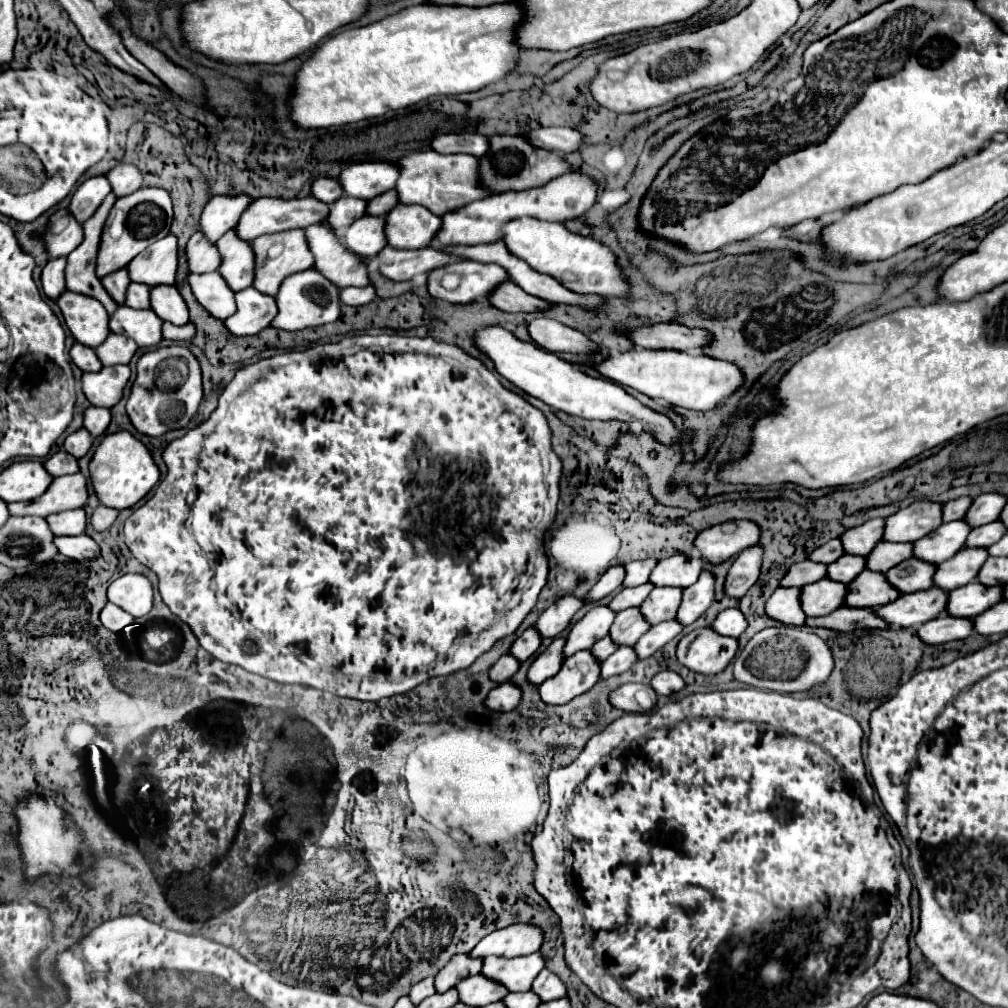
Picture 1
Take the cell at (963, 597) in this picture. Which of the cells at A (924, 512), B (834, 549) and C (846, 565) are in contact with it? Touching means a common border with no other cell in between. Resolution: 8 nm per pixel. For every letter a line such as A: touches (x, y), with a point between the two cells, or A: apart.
A: apart
B: apart
C: apart

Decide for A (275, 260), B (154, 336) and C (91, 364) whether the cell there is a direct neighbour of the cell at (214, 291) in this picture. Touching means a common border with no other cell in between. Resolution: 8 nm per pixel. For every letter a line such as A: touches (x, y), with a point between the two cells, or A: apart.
A: apart
B: apart
C: apart

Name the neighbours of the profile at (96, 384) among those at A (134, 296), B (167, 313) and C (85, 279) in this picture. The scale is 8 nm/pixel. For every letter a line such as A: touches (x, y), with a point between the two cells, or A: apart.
A: apart
B: apart
C: apart

